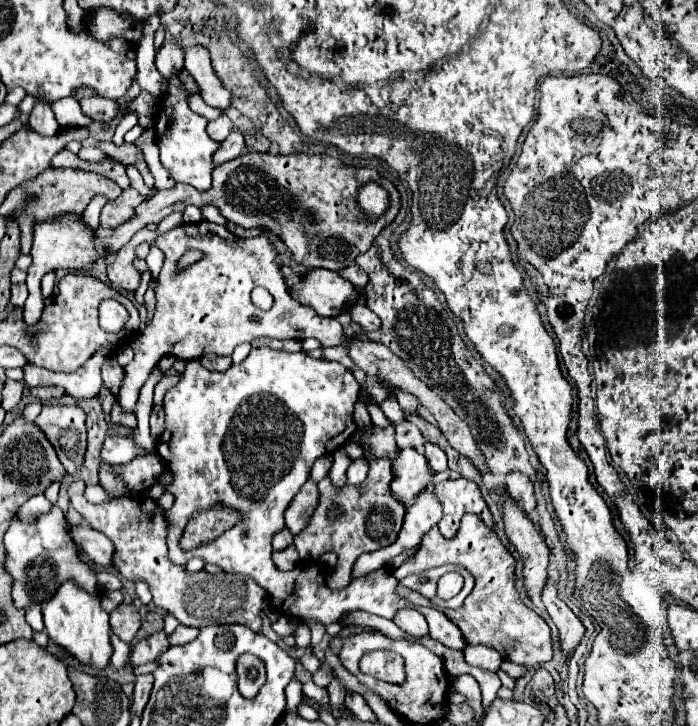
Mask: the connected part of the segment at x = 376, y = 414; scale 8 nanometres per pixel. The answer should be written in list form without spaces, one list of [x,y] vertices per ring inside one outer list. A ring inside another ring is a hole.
[[[369,404],[369,414],[371,414],[371,420],[375,426],[379,428],[387,428],[387,426],[393,426],[393,422],[389,418],[385,418],[383,410],[377,406],[377,404]]]

